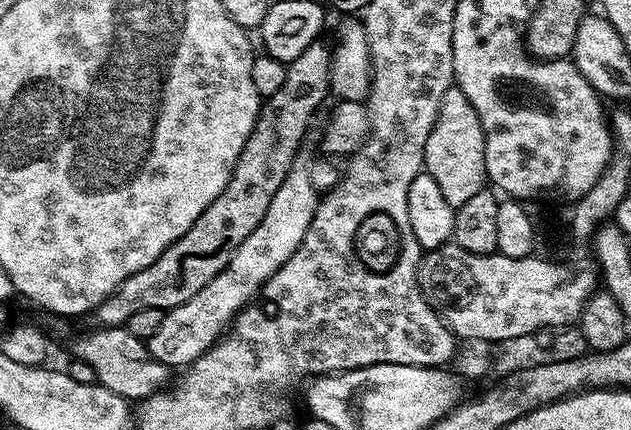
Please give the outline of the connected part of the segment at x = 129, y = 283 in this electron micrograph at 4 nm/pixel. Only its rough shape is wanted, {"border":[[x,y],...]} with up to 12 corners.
{"border":[[317,40],[263,99],[228,186],[94,317],[198,296],[262,224],[330,98]]}

